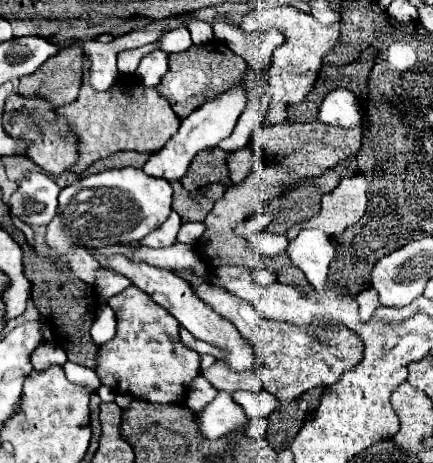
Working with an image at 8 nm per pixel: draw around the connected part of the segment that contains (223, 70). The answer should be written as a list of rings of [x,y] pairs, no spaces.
[[[212,40],[202,46],[194,44],[184,52],[168,56],[168,72],[162,76],[158,92],[170,102],[178,118],[186,118],[192,110],[200,108],[202,104],[218,98],[220,94],[236,86],[244,72],[244,60],[236,56],[222,40]]]

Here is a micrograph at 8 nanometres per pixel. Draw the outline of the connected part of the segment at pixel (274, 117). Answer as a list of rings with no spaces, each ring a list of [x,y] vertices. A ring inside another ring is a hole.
[[[272,104],[266,112],[266,122],[270,124],[280,124],[286,120],[286,104]]]

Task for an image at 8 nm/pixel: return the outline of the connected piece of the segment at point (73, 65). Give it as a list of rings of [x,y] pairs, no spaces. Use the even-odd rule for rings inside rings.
[[[78,44],[48,58],[34,74],[20,78],[20,96],[42,96],[54,108],[70,104],[82,82],[82,48]]]

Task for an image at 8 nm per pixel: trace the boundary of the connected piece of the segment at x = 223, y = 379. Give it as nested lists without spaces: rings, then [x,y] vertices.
[[[216,360],[202,374],[218,390],[226,390],[226,392],[236,392],[236,390],[252,390],[252,392],[258,392],[258,390],[262,390],[260,376],[256,376],[256,372],[244,372],[244,374],[232,372],[220,360]]]

